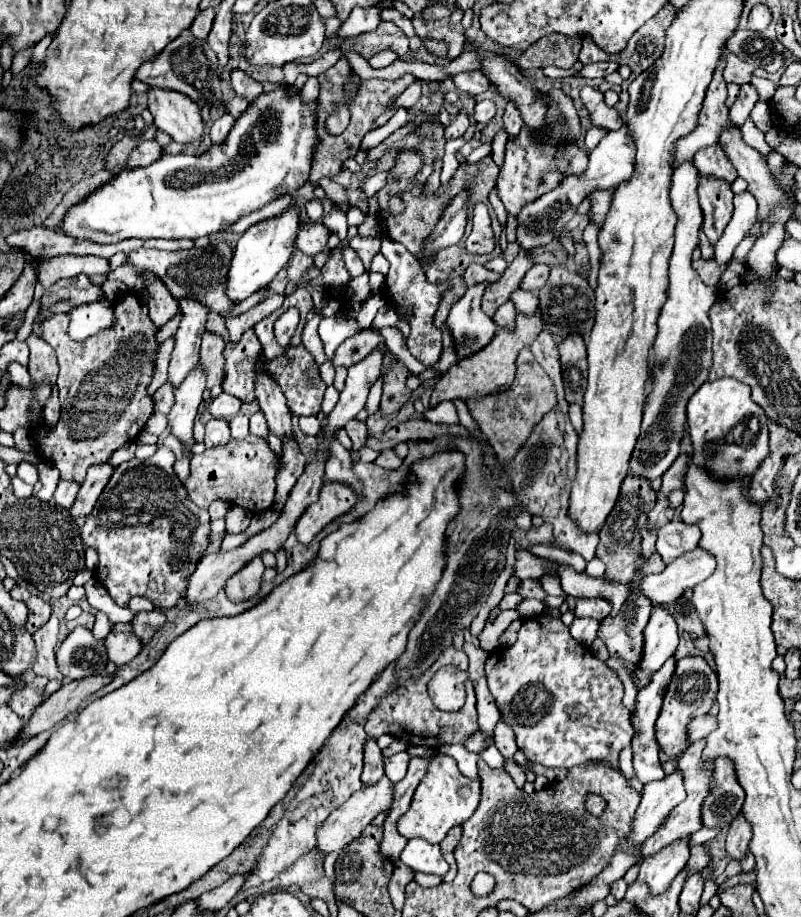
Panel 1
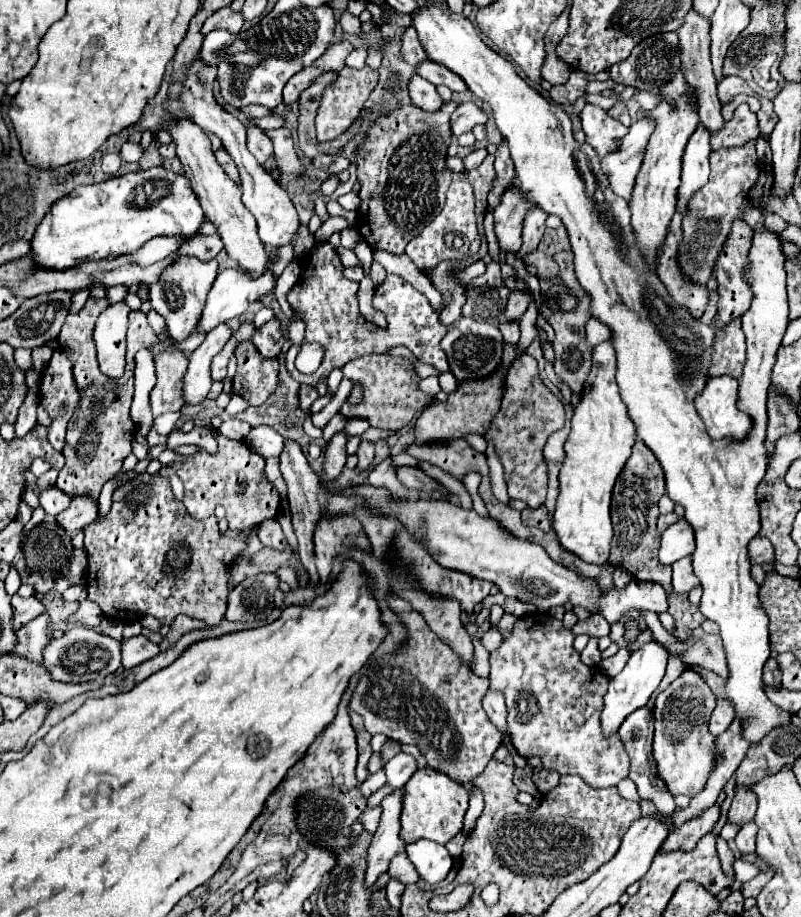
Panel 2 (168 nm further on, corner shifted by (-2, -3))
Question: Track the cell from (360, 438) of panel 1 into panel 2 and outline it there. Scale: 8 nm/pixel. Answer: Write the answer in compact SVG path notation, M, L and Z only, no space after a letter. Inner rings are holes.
M362 440L360 446L358 446L356 456L358 456L358 468L366 470L366 468L372 464L372 460L374 460L374 444Z

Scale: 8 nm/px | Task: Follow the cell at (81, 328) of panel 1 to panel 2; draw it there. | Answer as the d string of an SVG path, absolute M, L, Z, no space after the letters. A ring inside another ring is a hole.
M124 302L110 304L98 316L94 326L94 342L98 348L100 370L112 378L120 378L124 374L128 312L130 308Z

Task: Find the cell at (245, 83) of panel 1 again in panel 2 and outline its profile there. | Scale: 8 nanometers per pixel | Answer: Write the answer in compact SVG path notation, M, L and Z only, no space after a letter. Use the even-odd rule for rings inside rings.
M248 118L248 150L256 156L258 164L266 162L272 154L272 140L260 126L256 126L256 118Z

